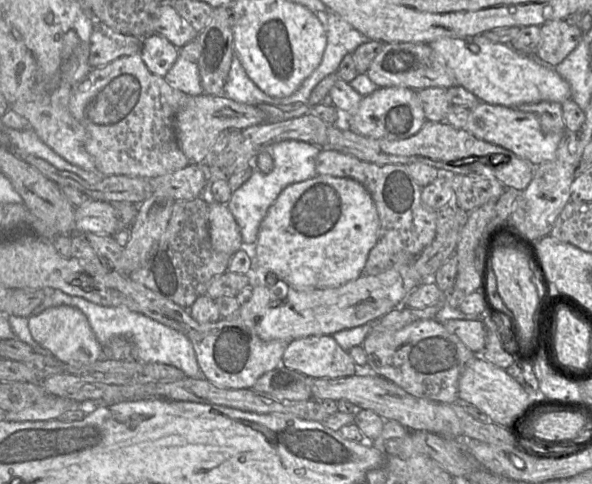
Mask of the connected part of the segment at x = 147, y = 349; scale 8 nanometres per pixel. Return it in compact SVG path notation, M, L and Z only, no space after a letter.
M50 290L43 302L33 310L31 315L38 315L45 309L66 305L82 311L87 317L92 331L98 342L105 345L116 336L125 336L133 344L131 358L142 363L165 364L174 366L193 379L203 379L204 376L198 366L195 351L190 340L177 330L164 325L142 313L132 311L124 306L102 306L84 298L70 296L60 290Z

